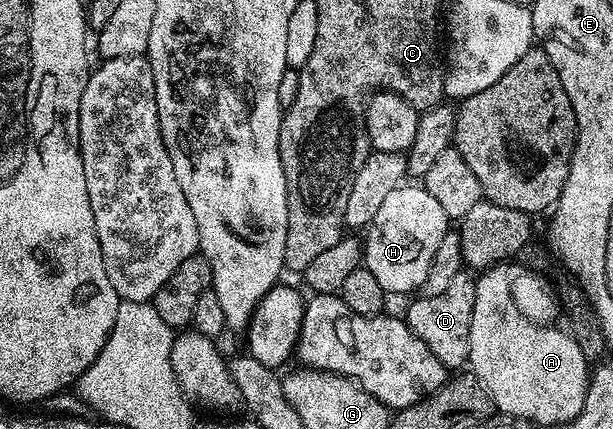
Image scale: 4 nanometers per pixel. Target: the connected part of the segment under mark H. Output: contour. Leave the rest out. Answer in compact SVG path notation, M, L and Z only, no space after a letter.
M403 183L384 198L380 211L376 211L365 230L364 268L372 271L376 283L380 283L387 295L413 294L421 290L429 279L430 269L447 230L448 218L444 207L440 207L440 203L436 203L421 184Z

